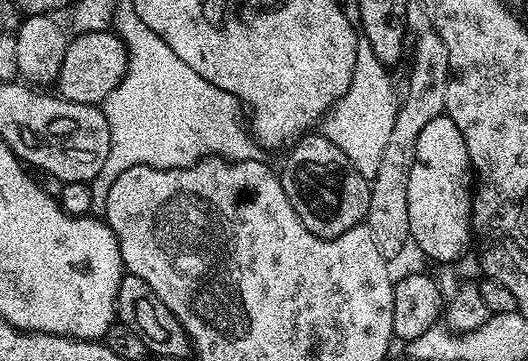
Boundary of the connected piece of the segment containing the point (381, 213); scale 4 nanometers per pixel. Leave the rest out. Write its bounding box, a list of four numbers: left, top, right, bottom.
[366,30,449,258]

